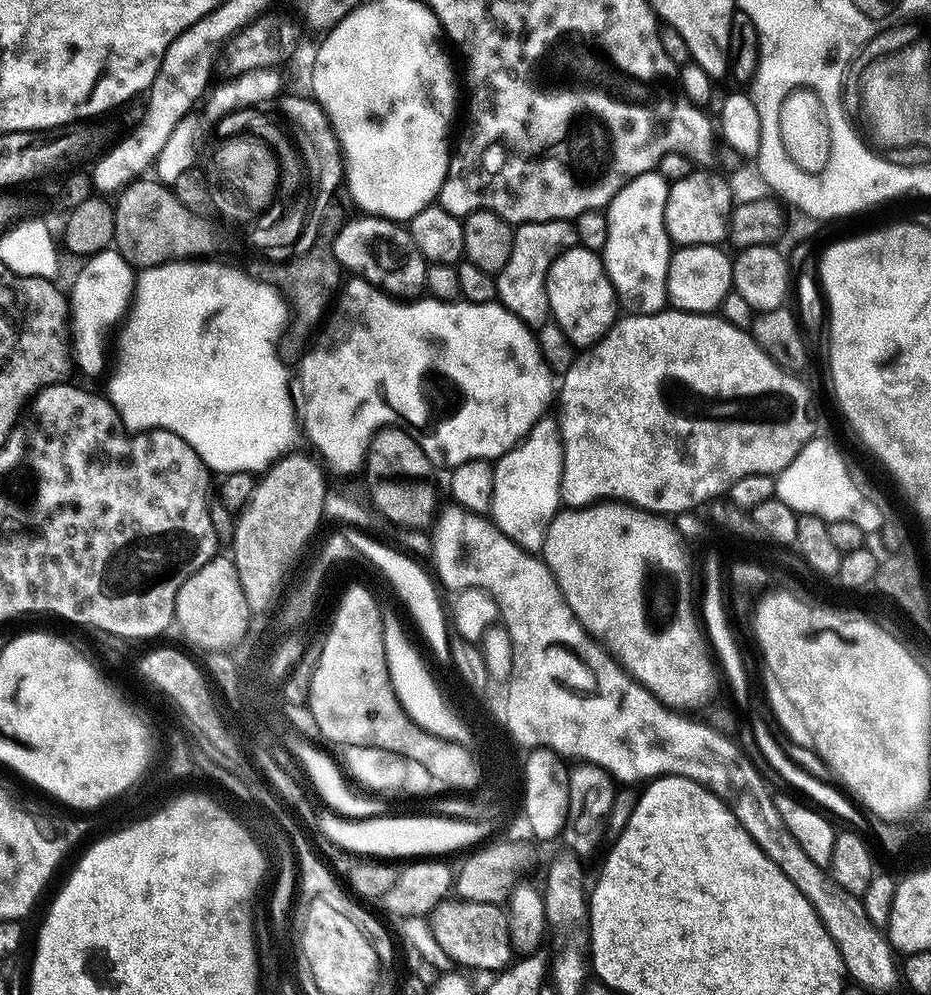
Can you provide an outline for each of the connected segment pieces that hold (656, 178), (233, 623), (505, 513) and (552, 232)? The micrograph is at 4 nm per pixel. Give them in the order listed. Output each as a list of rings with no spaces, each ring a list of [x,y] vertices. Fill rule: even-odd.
[[[659,171],[638,174],[638,178],[618,190],[606,209],[608,233],[602,253],[604,268],[616,288],[619,303],[638,316],[659,312],[668,304],[668,267],[674,251],[664,221],[668,185]]]
[[[215,555],[210,562],[206,562],[206,566],[190,574],[190,578],[186,578],[178,590],[175,623],[178,628],[180,624],[185,638],[204,648],[205,653],[216,651],[217,645],[230,645],[248,625],[249,615],[250,601],[242,590],[242,582],[231,555]]]
[[[544,415],[531,428],[520,443],[515,444],[510,451],[494,464],[494,494],[492,495],[492,510],[490,519],[497,528],[502,530],[516,543],[519,548],[536,554],[544,547],[546,530],[556,513],[561,511],[560,483],[562,482],[562,466],[564,465],[564,443],[560,440],[560,426],[551,415]]]
[[[547,220],[519,225],[512,233],[512,249],[506,266],[495,277],[499,303],[529,326],[539,326],[549,319],[546,274],[567,248],[577,247],[576,225],[570,220]]]

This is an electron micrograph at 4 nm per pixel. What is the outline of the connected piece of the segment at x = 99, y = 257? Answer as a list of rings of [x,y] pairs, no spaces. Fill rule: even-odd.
[[[115,250],[95,252],[83,261],[80,273],[72,284],[70,291],[70,356],[88,376],[96,376],[104,368],[104,347],[108,344],[108,331],[115,329],[127,317],[129,307],[134,299],[136,276],[132,265],[127,264],[124,257]]]

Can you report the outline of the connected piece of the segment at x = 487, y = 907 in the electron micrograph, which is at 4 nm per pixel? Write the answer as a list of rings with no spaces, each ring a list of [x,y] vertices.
[[[449,898],[430,913],[430,923],[439,946],[461,969],[477,968],[480,972],[496,974],[513,963],[514,945],[508,929],[508,914],[501,905]]]

